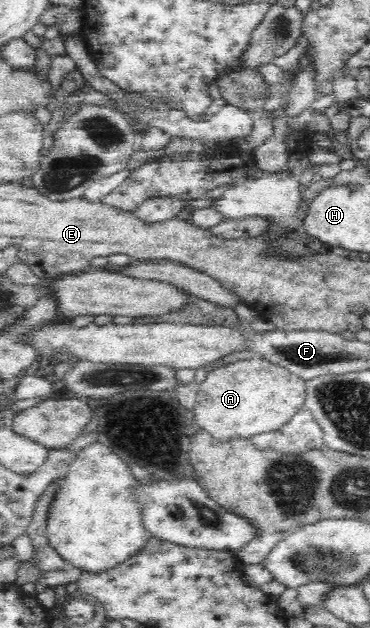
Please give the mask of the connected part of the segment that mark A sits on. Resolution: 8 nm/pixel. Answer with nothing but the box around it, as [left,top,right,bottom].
[194,357,306,442]

